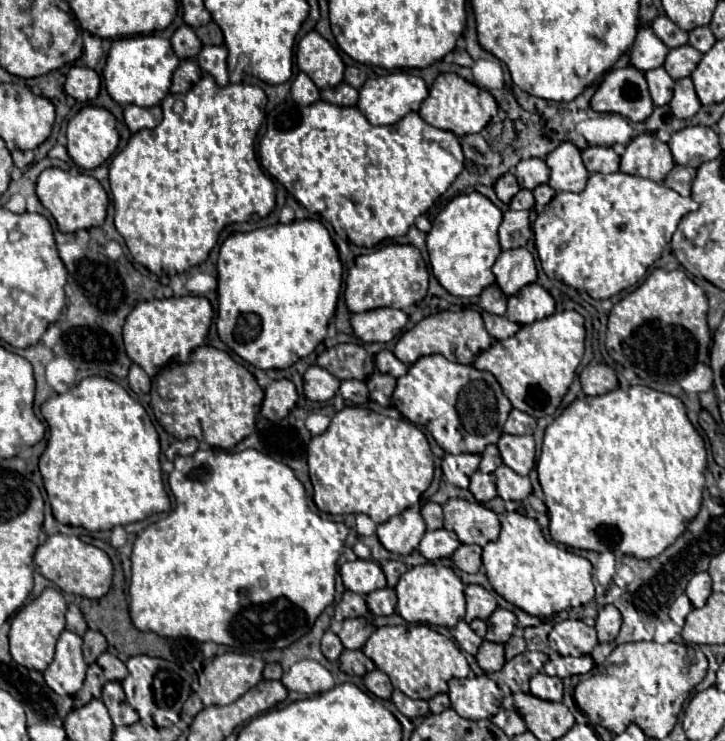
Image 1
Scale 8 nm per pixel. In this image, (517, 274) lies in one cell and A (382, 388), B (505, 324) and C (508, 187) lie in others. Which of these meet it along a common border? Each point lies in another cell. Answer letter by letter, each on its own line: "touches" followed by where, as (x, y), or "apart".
A: apart
B: apart
C: apart

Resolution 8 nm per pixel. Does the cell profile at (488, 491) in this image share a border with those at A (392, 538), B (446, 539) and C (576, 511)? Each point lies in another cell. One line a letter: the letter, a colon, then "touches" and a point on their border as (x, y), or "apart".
A: apart
B: apart
C: apart

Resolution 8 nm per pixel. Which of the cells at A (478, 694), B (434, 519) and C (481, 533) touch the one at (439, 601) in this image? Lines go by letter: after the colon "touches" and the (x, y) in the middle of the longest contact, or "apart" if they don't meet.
A: apart
B: apart
C: apart

